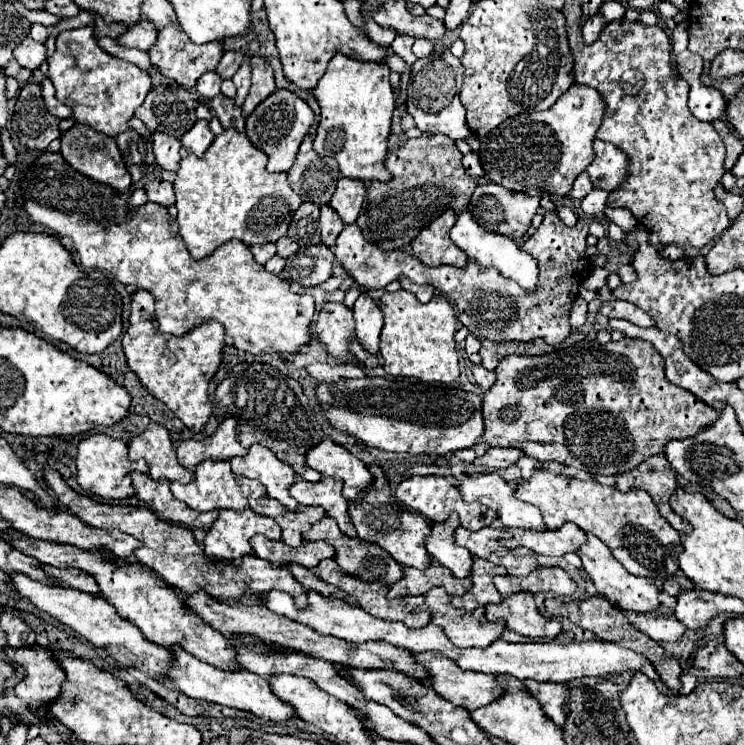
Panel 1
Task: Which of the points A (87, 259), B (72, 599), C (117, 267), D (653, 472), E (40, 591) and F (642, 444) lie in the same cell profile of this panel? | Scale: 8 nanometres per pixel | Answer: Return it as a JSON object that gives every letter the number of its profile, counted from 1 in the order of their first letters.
{"A":1,"B":2,"C":1,"D":3,"E":2,"F":4}

